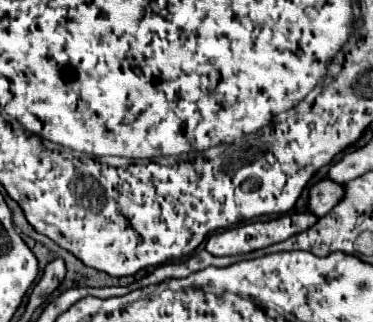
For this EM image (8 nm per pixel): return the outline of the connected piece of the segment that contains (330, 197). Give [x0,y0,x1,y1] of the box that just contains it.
[306,179,344,217]

